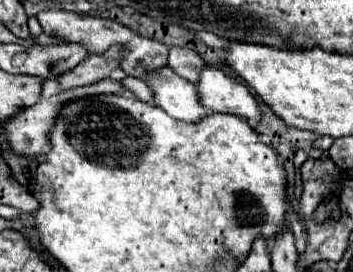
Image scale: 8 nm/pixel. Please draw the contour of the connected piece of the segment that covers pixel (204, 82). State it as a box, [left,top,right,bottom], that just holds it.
[196,68,260,120]

